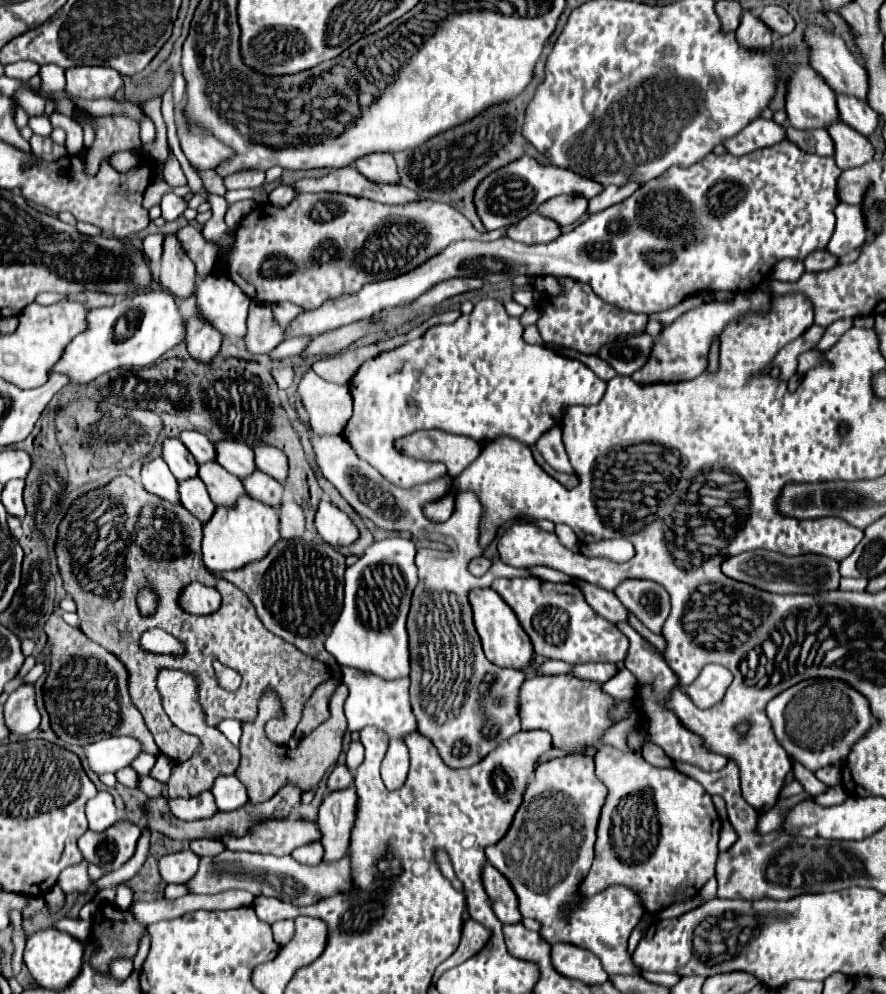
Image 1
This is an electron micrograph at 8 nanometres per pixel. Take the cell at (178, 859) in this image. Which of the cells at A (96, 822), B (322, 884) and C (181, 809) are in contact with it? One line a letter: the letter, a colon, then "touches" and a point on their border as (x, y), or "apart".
A: apart
B: touches (195, 871)
C: apart

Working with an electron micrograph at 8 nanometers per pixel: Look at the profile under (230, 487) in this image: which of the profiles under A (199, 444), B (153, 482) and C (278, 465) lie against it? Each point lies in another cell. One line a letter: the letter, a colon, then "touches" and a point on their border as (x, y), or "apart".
A: touches (207, 461)
B: apart
C: apart

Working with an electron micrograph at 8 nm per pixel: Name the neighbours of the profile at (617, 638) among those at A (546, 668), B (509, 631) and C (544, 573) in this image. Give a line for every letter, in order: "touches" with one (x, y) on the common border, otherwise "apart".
A: touches (561, 660)
B: touches (515, 616)
C: touches (550, 581)

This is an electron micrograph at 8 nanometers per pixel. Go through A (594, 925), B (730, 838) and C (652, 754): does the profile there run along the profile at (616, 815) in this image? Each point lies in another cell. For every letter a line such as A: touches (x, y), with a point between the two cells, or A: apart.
A: touches (594, 849)
B: touches (718, 837)
C: touches (652, 764)

